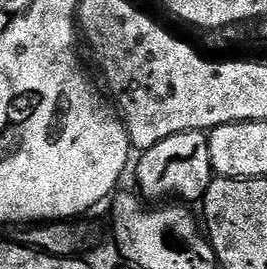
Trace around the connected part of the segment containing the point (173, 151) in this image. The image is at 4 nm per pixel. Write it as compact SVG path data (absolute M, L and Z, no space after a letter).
M192 129L186 133L179 135L171 135L167 139L163 139L159 143L155 143L155 147L144 150L140 154L141 157L136 158L135 169L137 165L137 185L142 198L148 199L150 202L157 203L162 199L169 199L172 193L178 193L180 200L185 203L193 203L189 201L204 202L207 195L207 187L211 187L211 183L215 179L213 168L211 167L211 151L209 150L209 138L202 130Z

